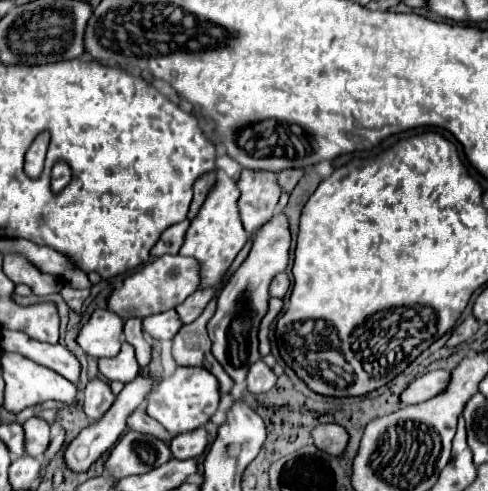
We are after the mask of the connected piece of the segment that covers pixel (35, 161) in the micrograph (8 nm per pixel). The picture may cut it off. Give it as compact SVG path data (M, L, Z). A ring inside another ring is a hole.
M40 132L25 154L24 172L28 178L38 178L42 174L47 149L50 142L50 132Z

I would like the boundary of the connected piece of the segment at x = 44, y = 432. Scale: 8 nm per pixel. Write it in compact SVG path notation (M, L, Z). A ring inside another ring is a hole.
M30 418L22 424L24 428L24 452L32 458L42 456L50 442L50 426L42 418Z

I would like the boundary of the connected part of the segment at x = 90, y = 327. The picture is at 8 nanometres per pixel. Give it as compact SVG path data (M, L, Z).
M98 308L80 328L76 342L86 354L94 358L112 358L120 352L122 326L124 322L118 314L106 308Z

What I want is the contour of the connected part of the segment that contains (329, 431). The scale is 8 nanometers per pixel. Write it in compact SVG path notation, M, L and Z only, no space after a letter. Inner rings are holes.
M320 424L312 430L314 444L330 456L342 456L348 446L348 432L338 424Z

